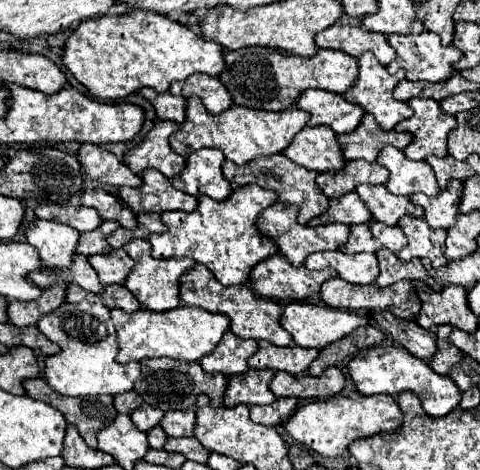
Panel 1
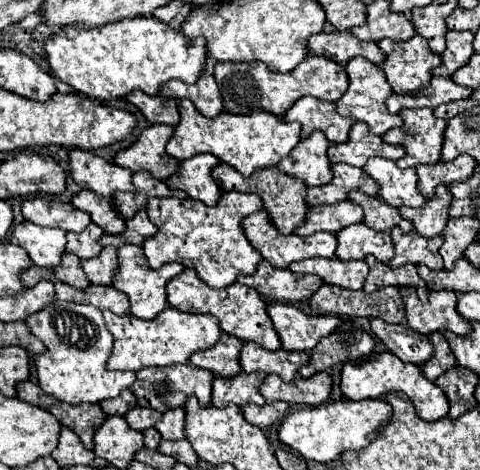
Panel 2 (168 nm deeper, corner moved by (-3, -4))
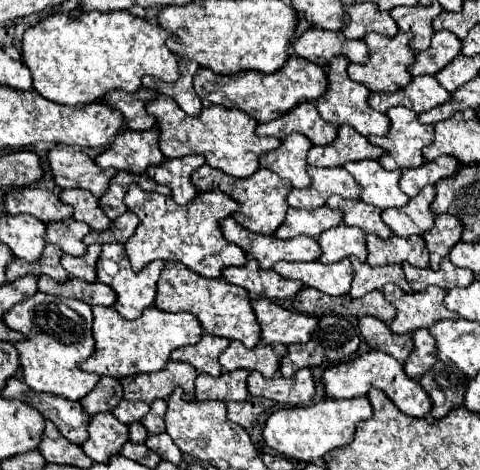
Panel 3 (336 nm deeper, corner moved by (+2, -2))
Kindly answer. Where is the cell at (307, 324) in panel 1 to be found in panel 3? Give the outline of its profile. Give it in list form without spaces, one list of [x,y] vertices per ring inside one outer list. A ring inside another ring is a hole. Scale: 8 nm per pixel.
[[[254,299],[252,309],[260,323],[260,341],[268,343],[306,343],[310,339],[312,329],[318,319],[312,315],[302,315],[296,311],[288,311],[270,299]]]

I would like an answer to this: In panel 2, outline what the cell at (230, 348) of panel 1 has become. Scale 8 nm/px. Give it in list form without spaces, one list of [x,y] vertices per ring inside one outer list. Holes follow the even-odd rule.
[[[223,333],[221,339],[211,349],[197,351],[189,363],[215,373],[217,377],[233,377],[243,371],[239,365],[241,349],[243,349],[243,343],[237,337]]]

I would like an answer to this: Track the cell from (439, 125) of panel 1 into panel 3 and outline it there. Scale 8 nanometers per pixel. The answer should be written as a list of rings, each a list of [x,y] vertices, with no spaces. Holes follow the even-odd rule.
[[[390,107],[386,115],[390,119],[390,131],[384,137],[368,137],[372,145],[378,145],[386,151],[378,159],[380,165],[388,171],[422,165],[422,147],[432,143],[434,127],[422,125],[418,115],[406,107]]]

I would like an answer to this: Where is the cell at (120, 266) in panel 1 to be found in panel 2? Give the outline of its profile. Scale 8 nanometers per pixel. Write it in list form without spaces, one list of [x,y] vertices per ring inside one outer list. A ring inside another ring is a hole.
[[[103,247],[103,251],[97,257],[85,259],[85,261],[81,261],[81,265],[83,265],[83,271],[87,273],[87,277],[93,285],[111,285],[113,271],[115,271],[115,267],[119,267],[117,249]]]

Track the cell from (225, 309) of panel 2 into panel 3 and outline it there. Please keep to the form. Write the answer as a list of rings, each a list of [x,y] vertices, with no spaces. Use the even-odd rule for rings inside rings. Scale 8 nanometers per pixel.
[[[166,261],[166,267],[162,269],[158,279],[158,293],[156,293],[154,307],[168,313],[178,313],[178,311],[192,313],[198,317],[206,333],[242,341],[248,349],[254,349],[260,341],[260,325],[256,323],[250,297],[242,287],[224,283],[222,277],[220,279],[200,277],[178,261]]]

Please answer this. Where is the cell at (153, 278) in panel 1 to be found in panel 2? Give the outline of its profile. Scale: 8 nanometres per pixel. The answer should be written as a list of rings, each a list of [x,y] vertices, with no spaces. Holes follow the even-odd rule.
[[[123,245],[123,247],[119,247],[117,255],[119,255],[119,269],[113,275],[113,287],[119,289],[119,291],[123,291],[129,297],[129,301],[131,301],[131,313],[135,317],[155,319],[161,311],[165,311],[169,307],[167,293],[165,293],[167,283],[175,275],[179,275],[185,267],[179,265],[179,263],[165,263],[159,269],[151,269],[147,265],[147,257],[143,253],[143,247],[139,247],[139,245]]]

